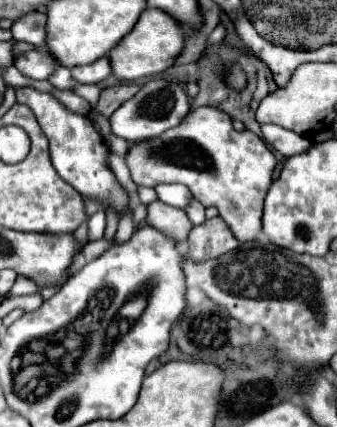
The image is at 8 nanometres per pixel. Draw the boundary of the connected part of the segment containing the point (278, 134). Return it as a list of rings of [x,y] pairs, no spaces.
[[[262,125],[262,135],[268,145],[272,145],[276,151],[280,151],[286,157],[296,155],[296,153],[304,153],[304,149],[308,151],[308,141],[304,137],[296,135],[294,131],[284,129],[284,127]]]

